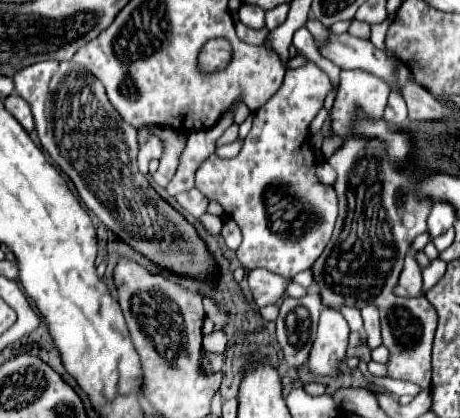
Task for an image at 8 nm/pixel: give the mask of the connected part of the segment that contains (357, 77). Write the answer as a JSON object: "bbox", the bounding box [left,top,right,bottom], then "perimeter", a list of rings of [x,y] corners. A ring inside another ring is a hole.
{"bbox":[330,71,390,137],"perimeter":[[[342,71],[338,97],[330,111],[332,133],[340,137],[350,137],[350,127],[354,127],[352,123],[356,123],[354,115],[358,107],[368,119],[380,121],[380,117],[384,115],[388,93],[390,87],[370,73]]]}

